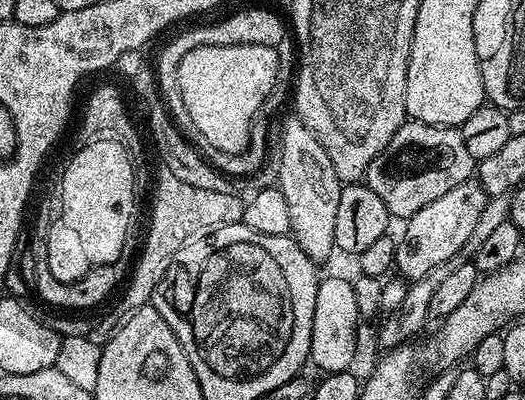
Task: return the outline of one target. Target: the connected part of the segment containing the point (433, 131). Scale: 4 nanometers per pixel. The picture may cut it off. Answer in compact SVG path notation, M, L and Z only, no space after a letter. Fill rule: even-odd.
M410 119L389 139L385 151L369 163L365 183L385 203L392 218L406 219L421 207L429 207L433 199L441 199L445 191L453 191L461 183L472 180L477 162L465 148L465 139L458 128L449 125L426 125Z

